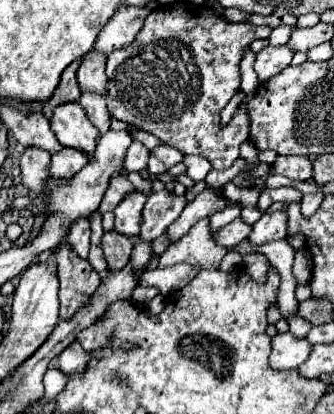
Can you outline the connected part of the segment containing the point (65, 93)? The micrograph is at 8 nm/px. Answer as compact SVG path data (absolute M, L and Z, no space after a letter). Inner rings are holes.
M74 61L72 65L68 65L68 69L64 69L56 91L54 91L52 97L44 103L44 109L42 109L44 117L50 119L54 107L58 107L58 105L62 105L62 103L68 103L68 101L78 101L78 99L80 99L80 89L78 89L78 81L76 81L76 69L78 69L78 67L80 67L80 61Z

